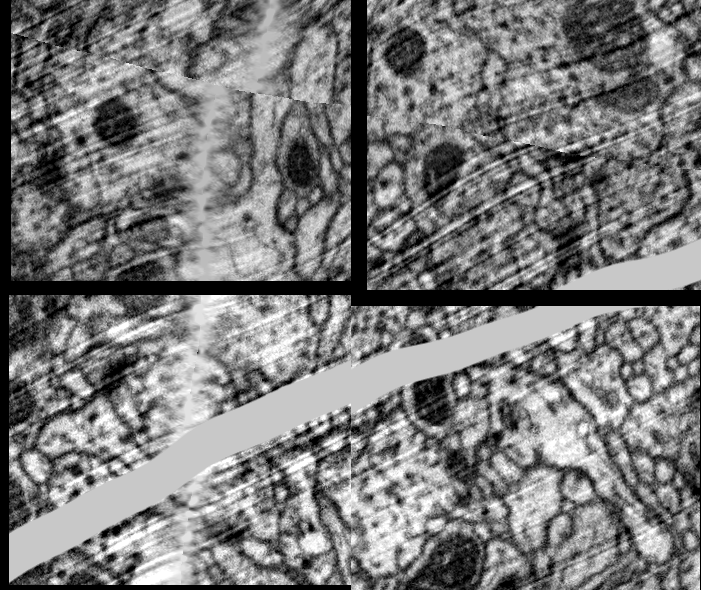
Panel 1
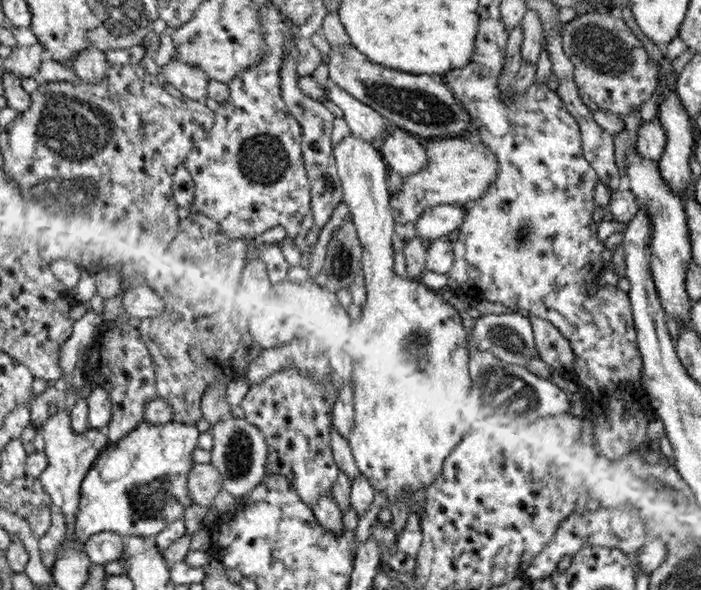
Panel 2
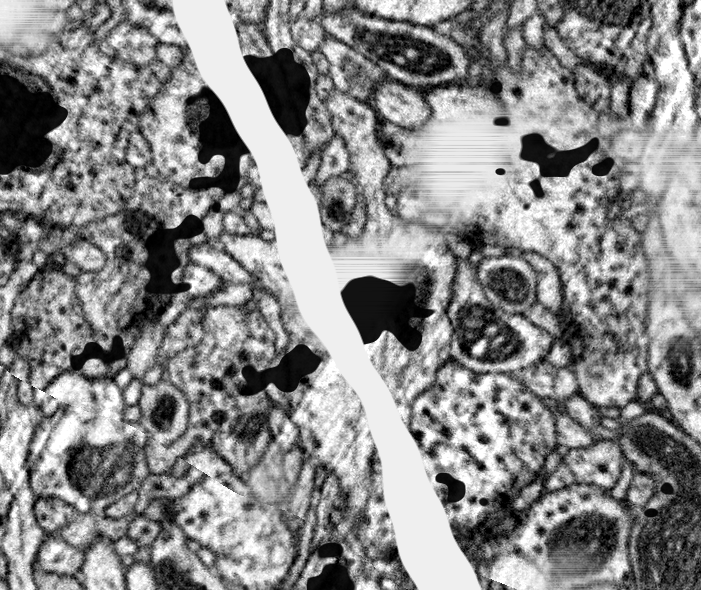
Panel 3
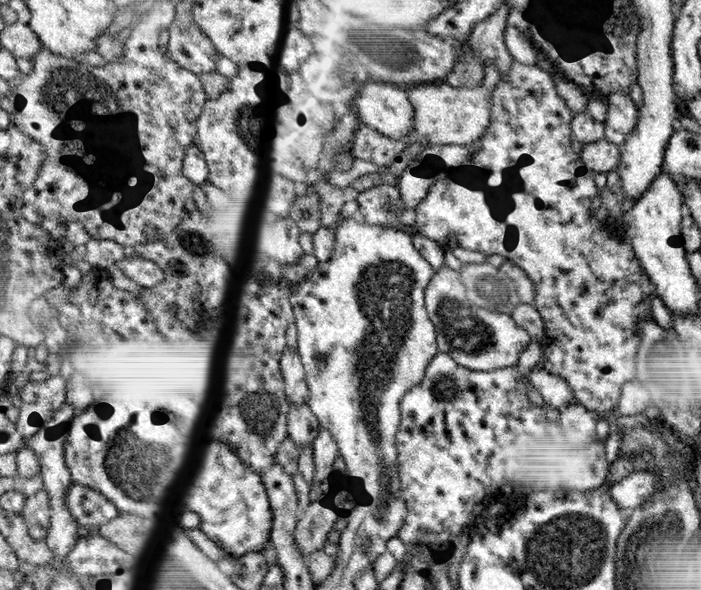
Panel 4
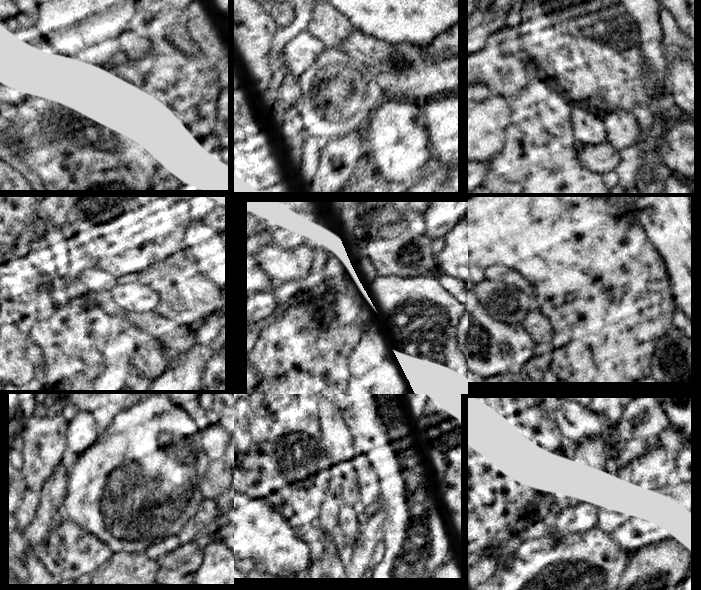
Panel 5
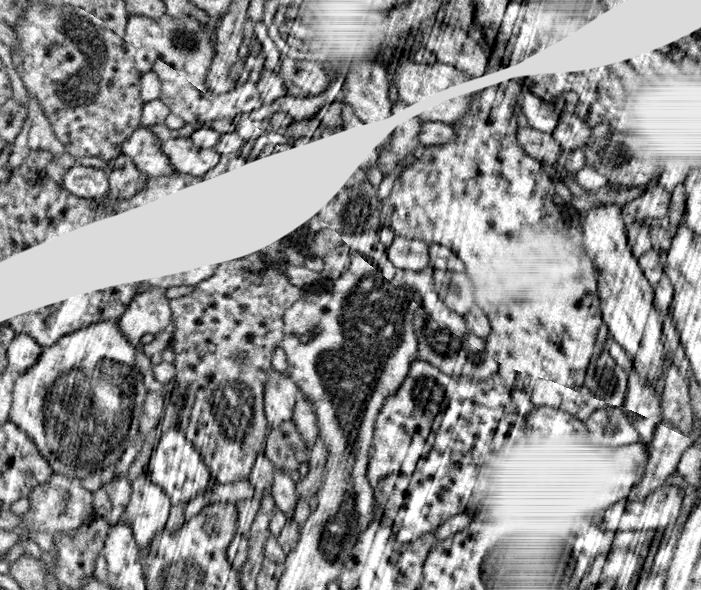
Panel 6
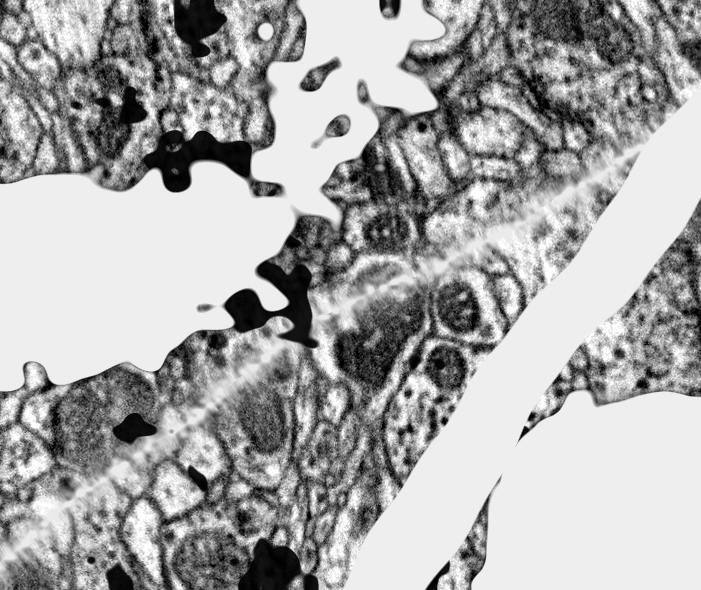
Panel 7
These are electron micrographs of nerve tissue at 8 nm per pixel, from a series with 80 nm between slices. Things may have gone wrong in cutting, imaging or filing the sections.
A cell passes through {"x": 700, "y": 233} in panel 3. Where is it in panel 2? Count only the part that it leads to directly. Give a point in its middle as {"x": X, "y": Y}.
{"x": 671, "y": 252}

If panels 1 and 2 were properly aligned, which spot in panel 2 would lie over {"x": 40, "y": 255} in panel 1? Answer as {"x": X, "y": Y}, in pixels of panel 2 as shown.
{"x": 608, "y": 363}

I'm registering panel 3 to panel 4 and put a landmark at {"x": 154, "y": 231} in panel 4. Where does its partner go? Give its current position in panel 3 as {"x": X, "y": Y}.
{"x": 103, "y": 216}

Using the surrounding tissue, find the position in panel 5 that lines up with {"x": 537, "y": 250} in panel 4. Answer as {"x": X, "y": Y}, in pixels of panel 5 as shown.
{"x": 544, "y": 253}

